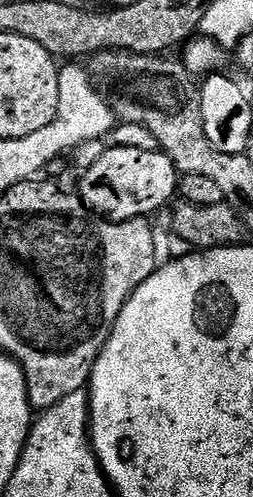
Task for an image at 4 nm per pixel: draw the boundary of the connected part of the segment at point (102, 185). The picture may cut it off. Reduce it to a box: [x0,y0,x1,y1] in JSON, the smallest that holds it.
[79,147,179,221]

